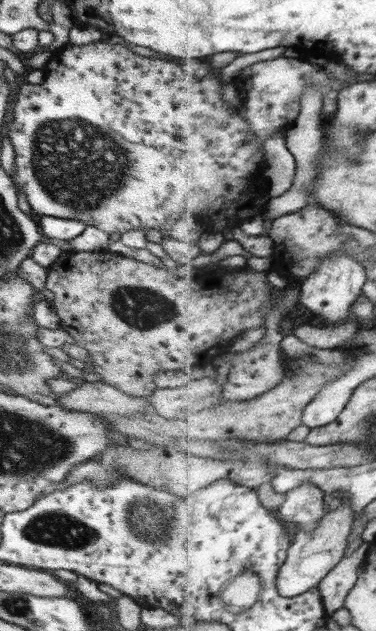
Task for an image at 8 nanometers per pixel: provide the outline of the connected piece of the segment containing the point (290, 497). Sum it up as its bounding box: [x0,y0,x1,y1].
[279,482,327,531]

